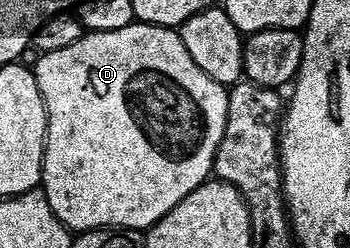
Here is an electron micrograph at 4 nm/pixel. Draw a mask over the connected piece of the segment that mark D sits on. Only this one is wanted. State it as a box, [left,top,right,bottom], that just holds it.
[33,21,227,232]

